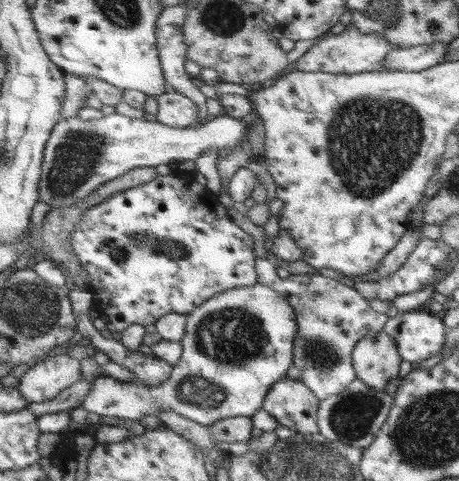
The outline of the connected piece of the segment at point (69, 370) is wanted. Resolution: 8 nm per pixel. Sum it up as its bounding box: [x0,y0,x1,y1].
[20,355,84,403]

